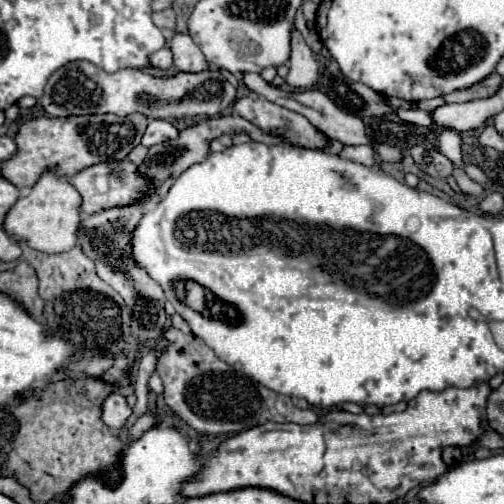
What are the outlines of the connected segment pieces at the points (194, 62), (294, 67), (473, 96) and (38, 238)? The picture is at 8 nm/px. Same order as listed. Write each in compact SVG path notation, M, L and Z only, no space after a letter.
M175 34L169 40L169 46L173 52L173 66L179 72L203 72L209 68L203 52L195 46L191 36Z
M295 30L293 40L291 40L287 84L293 88L309 88L309 86L315 86L317 82L319 82L319 64L311 48L301 38L299 30Z
M491 74L483 82L467 88L467 90L447 94L443 98L445 98L445 102L469 102L469 100L479 100L479 98L489 98L489 96L497 94L497 88L501 88L501 80L503 80L503 76Z
M51 168L43 172L39 182L33 186L31 194L19 198L17 204L9 210L5 218L5 230L15 238L25 240L35 250L47 254L67 252L77 244L77 224L81 222L79 212L81 212L81 194L77 192L77 188L73 188L73 184L69 184L67 178L57 176Z

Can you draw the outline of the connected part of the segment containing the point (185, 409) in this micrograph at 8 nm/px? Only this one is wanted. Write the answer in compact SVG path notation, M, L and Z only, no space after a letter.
M169 328L165 332L165 338L171 340L169 352L167 348L161 352L157 358L157 374L161 376L165 384L165 404L187 424L191 426L197 434L237 434L243 430L249 430L257 426L261 420L273 420L273 422L295 422L295 424L315 424L319 416L313 410L299 410L293 406L289 396L277 394L259 382L251 380L249 376L243 376L235 372L229 364L219 360L215 352L197 336L193 334L183 334L177 328Z

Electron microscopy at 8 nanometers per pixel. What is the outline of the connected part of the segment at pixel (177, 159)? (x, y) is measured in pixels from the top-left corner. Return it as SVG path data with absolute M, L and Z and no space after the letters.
M235 114L235 116L219 116L219 118L209 118L209 120L203 120L203 122L195 124L195 126L191 126L191 128L181 130L181 134L179 134L177 140L169 140L169 142L151 146L151 148L149 148L149 154L147 154L145 162L143 162L143 166L139 166L139 170L141 170L141 174L147 174L149 178L153 178L153 182L159 186L165 178L169 178L169 176L177 178L177 176L179 176L183 170L187 170L191 164L203 162L203 160L207 158L207 144L209 144L213 138L217 138L217 136L221 136L221 134L233 136L233 134L241 134L241 132L249 134L255 142L285 144L281 138L275 138L275 136L271 136L271 134L261 132L257 126L253 126L251 122L247 122L245 118L241 118L241 116L237 116L237 114Z

